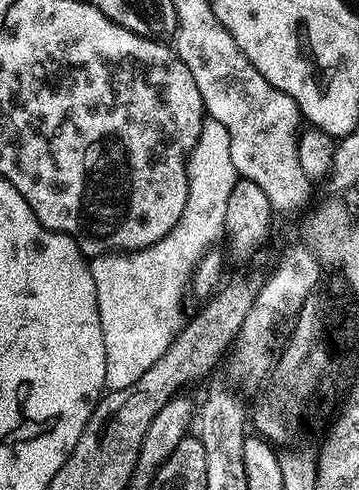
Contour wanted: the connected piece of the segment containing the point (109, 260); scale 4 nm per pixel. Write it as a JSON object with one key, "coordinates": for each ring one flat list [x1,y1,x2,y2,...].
{"coordinates":[[208,118,201,129,201,137,195,148,187,157,187,200,181,217,165,237,148,247,138,247,135,251,120,250,94,256,90,260,93,273,93,285,97,289,97,305,101,313,101,333,105,337,105,365,108,376,119,378,120,384,126,385,137,381,145,369,149,369,169,349,169,345,183,328,183,298,187,290,193,287,196,271,211,251,211,243,215,243,224,234,225,209,229,206,229,193,233,193,233,185,237,178,232,154,230,153,230,137,221,121]]}

